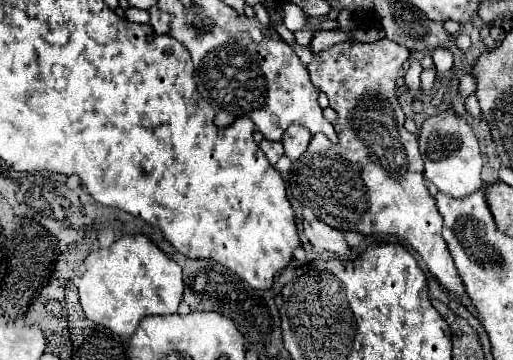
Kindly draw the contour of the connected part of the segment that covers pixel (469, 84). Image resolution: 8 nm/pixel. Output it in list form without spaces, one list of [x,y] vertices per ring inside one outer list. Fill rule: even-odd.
[[[466,73],[460,78],[459,93],[463,98],[468,97],[476,89],[476,80],[471,73]]]

